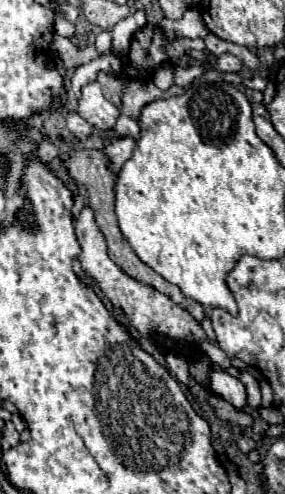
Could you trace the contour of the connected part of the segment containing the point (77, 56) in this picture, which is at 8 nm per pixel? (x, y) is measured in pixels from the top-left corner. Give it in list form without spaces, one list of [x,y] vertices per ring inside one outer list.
[[[54,34],[54,46],[52,46],[52,48],[54,48],[58,60],[62,62],[62,66],[68,68],[68,70],[76,68],[78,64],[86,64],[86,62],[98,58],[98,54],[100,54],[94,44],[86,46],[86,48],[82,50],[82,48],[76,48],[74,40],[64,38],[64,36],[60,36],[60,34]]]

